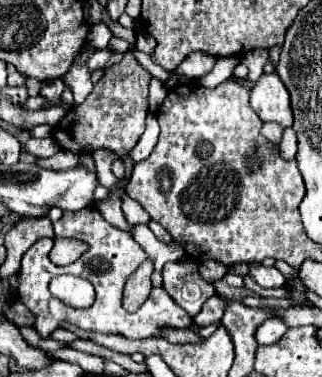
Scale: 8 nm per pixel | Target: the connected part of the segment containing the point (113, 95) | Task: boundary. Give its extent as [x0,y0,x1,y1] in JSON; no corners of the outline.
[54,54,150,156]

